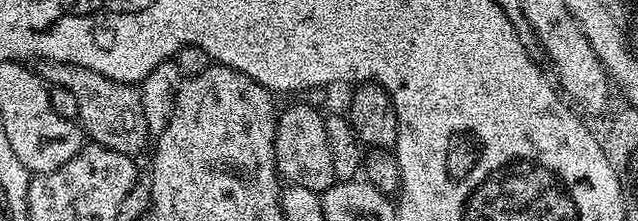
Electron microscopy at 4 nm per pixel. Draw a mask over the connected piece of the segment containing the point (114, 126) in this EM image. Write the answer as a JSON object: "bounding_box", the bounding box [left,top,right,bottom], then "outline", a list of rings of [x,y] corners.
{"bounding_box":[37,60,153,157],"outline":[[[40,60],[37,72],[48,86],[65,87],[73,91],[77,99],[77,118],[84,134],[94,144],[109,147],[109,151],[121,151],[121,155],[135,157],[152,140],[153,134],[146,122],[142,95],[134,84],[109,79],[101,71],[89,71],[89,67]]]}

